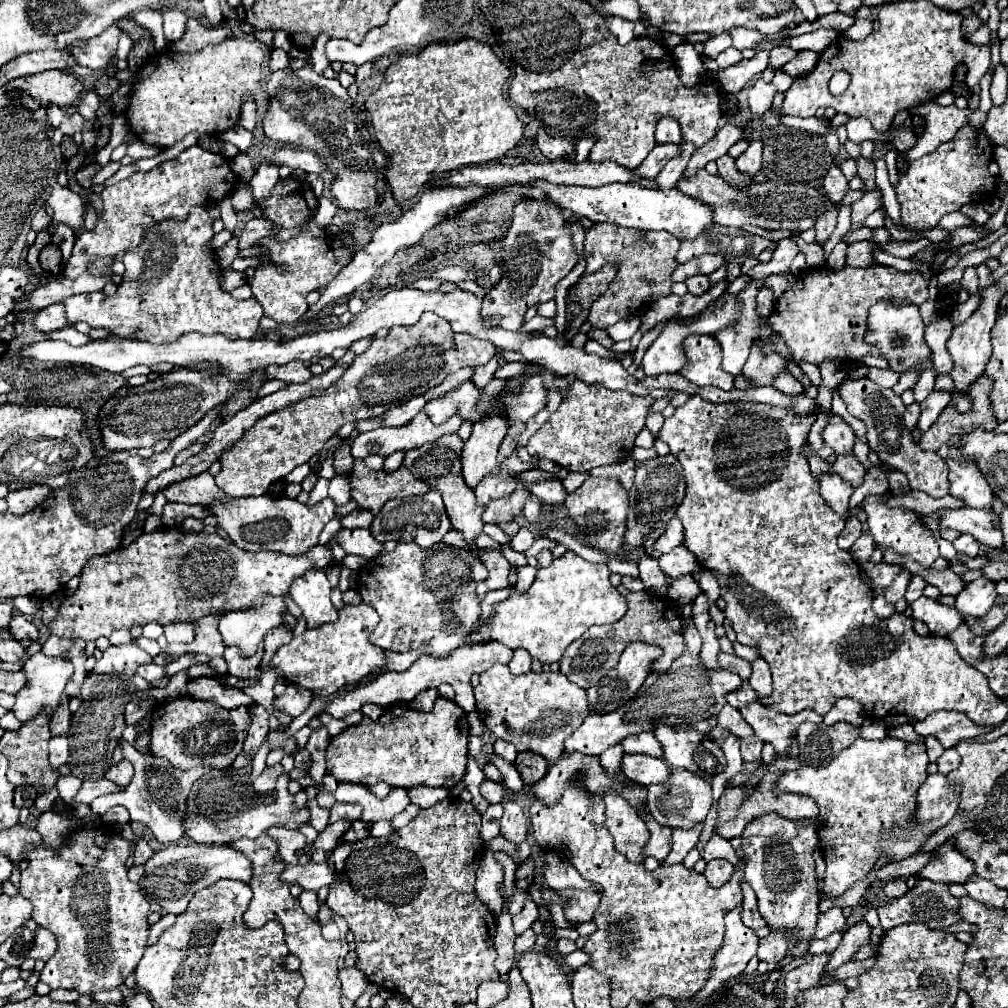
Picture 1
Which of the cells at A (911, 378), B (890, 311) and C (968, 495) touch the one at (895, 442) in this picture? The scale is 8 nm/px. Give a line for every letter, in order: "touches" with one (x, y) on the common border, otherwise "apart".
A: touches (895, 392)
B: touches (877, 384)
C: touches (947, 470)

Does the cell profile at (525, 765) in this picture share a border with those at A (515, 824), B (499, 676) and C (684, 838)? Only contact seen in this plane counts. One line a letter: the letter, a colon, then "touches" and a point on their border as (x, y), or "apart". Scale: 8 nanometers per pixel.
A: apart
B: touches (537, 753)
C: apart

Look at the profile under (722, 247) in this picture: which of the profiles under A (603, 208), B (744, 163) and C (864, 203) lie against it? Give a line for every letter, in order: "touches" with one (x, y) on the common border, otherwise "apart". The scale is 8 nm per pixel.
A: touches (699, 234)
B: apart
C: apart

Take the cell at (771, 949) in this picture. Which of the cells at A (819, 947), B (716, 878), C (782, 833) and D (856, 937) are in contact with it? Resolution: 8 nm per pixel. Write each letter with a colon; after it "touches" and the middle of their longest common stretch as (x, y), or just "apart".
A: apart
B: apart
C: touches (784, 933)
D: apart

